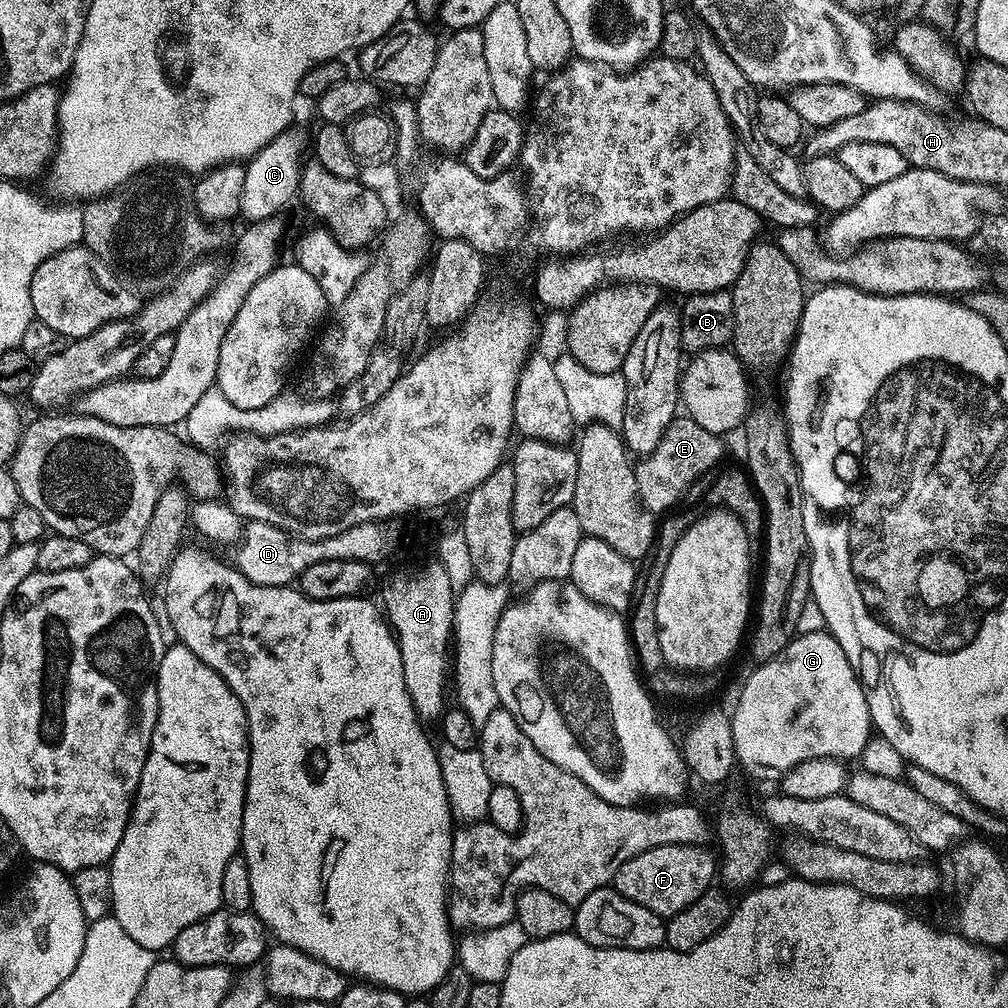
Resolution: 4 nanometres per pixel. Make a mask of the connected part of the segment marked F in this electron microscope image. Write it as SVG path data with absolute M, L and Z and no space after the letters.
M689 844L658 846L654 850L646 850L622 862L614 881L615 890L622 894L622 898L630 898L630 902L638 902L638 906L646 906L646 910L659 916L667 918L678 914L713 887L712 875L717 875L718 866L702 851L701 847Z

